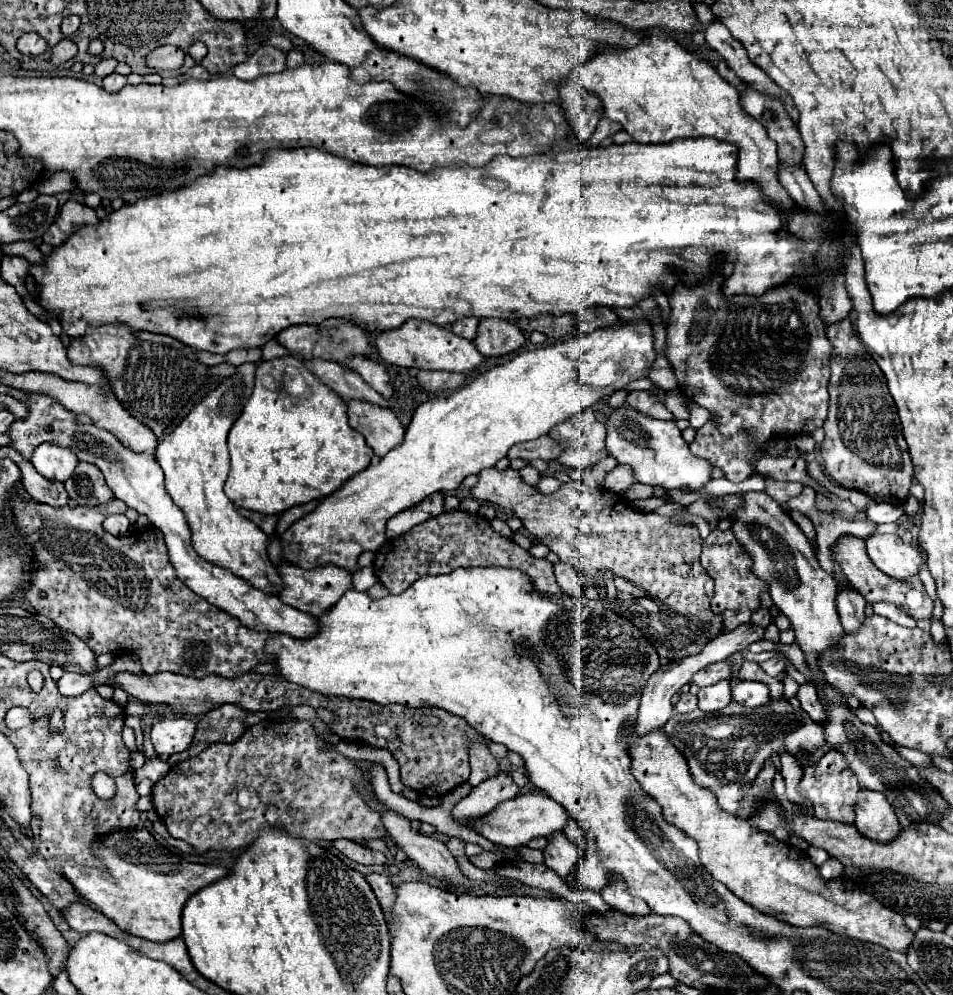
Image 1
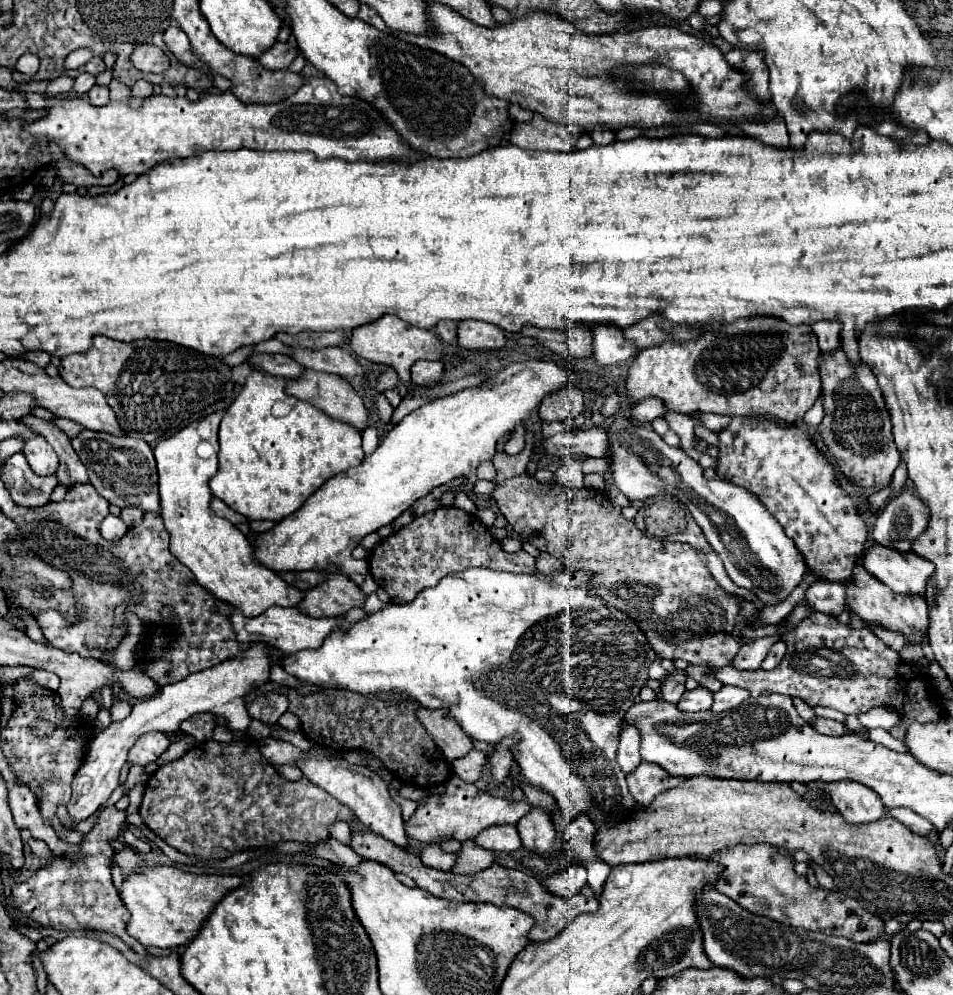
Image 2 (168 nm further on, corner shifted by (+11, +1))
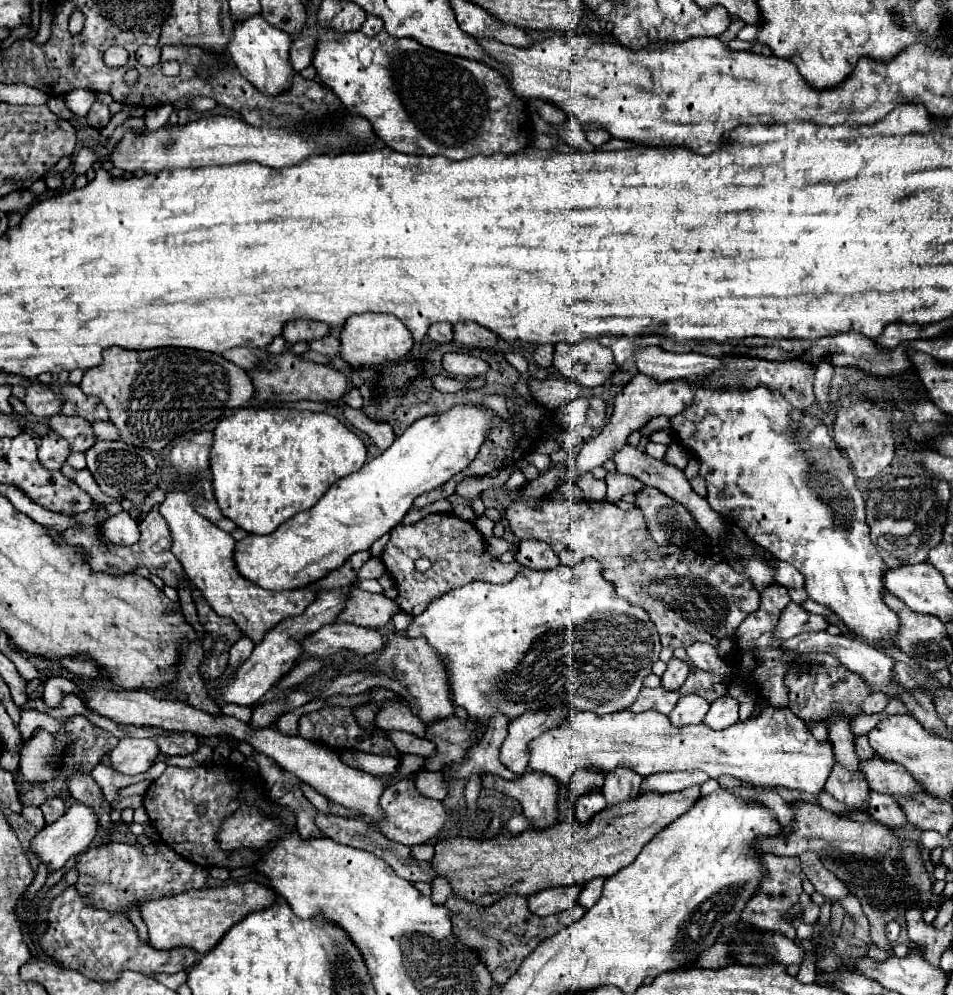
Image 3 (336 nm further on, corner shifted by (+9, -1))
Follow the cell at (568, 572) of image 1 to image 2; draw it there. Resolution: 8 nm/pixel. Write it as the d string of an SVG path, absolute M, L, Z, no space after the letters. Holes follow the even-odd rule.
M540 553L536 557L536 569L542 571L542 573L554 573L554 571L558 571L562 567L564 565L554 555L550 555L550 553Z

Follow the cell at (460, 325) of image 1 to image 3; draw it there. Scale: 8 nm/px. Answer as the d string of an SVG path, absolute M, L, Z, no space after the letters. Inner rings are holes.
M432 323L428 337L436 343L452 343L452 325L450 323Z

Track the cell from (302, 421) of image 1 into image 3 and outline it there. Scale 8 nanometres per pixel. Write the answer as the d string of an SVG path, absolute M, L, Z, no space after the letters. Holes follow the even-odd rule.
M244 407L244 409L236 409L234 415L230 417L224 417L216 429L214 429L214 445L210 449L210 471L212 471L212 487L214 487L214 495L216 495L216 501L224 513L224 517L232 519L238 527L242 527L244 531L248 533L260 533L260 535L268 535L272 533L278 525L282 525L284 521L288 521L290 517L294 517L296 513L300 511L308 511L324 493L326 489L336 483L338 479L358 471L362 465L366 463L366 445L364 441L354 433L350 431L346 425L342 425L336 417L328 415L328 413L312 413L312 411L296 411L296 409L286 407L265 407L254 408Z

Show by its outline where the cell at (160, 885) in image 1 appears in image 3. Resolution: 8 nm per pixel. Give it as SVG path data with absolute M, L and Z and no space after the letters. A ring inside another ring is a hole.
M244 881L228 887L204 887L196 891L184 891L178 895L148 897L140 901L140 917L148 927L148 941L156 949L188 947L198 955L208 953L234 923L244 915L264 909L276 901L272 889L260 883Z

